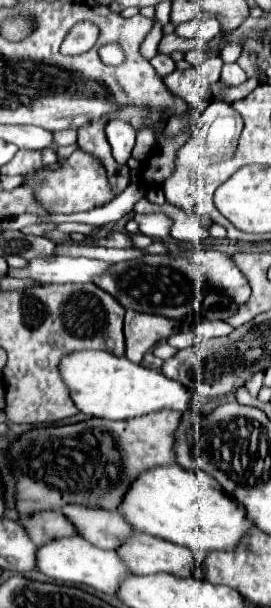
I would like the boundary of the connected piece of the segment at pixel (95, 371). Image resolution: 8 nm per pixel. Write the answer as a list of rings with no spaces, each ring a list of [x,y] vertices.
[[[88,350],[68,354],[60,362],[60,372],[70,388],[74,404],[86,416],[130,420],[160,410],[176,410],[184,414],[192,408],[192,392],[188,388],[184,388],[176,380],[166,378],[162,372],[144,368],[140,364],[132,364],[128,358],[118,358],[110,352]]]

